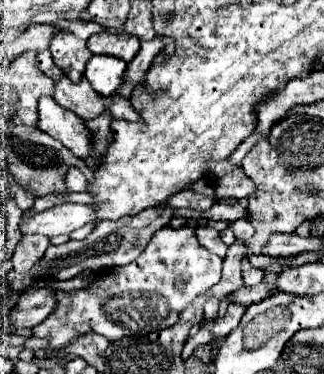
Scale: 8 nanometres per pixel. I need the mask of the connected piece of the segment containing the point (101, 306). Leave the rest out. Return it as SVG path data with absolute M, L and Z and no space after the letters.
M164 226L154 232L146 250L128 266L96 272L88 288L72 292L56 290L56 310L32 328L32 336L44 338L48 348L56 352L86 332L96 332L108 342L114 342L124 336L170 328L178 320L178 314L202 294L202 290L220 282L220 272L222 260L200 246L194 228Z

